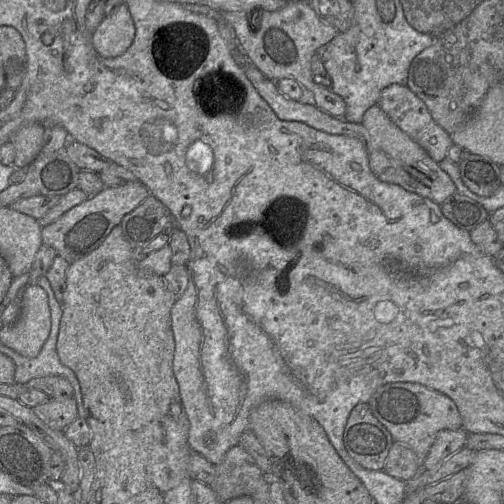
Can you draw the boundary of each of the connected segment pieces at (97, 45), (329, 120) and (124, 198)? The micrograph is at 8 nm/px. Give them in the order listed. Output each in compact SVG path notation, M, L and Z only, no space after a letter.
M122 2L92 32L91 44L101 58L115 58L127 50L134 36L134 21L127 4Z
M222 15L217 19L219 32L224 39L230 53L237 63L243 68L247 78L251 81L255 89L258 91L260 96L267 102L277 117L283 121L297 121L303 122L317 130L334 134L344 135L348 137L357 138L364 142L365 146L368 141L368 131L361 123L349 122L343 118L335 117L326 111L318 108L309 100L291 100L283 95L277 88L276 82L268 79L264 76L253 63L251 63L247 56L242 51L232 27L222 18Z
M140 181L117 187L105 187L100 193L75 206L57 221L41 228L42 243L52 247L69 264L97 249L123 217L141 204L150 192Z

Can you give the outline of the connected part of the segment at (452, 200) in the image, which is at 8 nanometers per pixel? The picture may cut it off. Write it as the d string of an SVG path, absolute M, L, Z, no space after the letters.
M456 191L441 205L443 215L468 232L488 220L490 213L479 203Z

